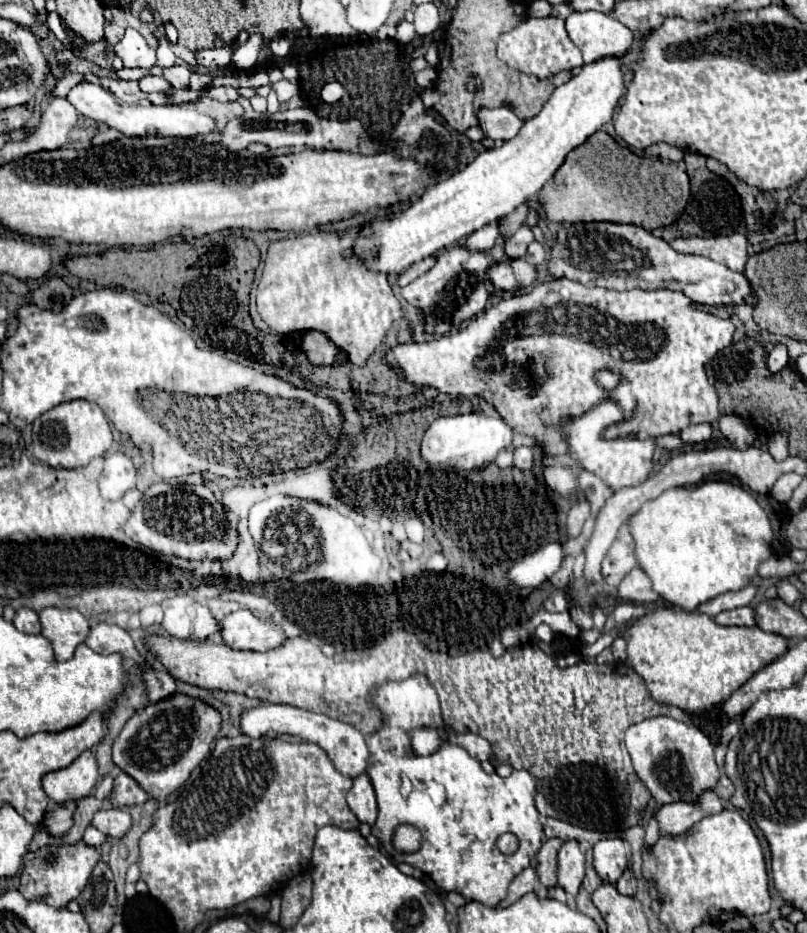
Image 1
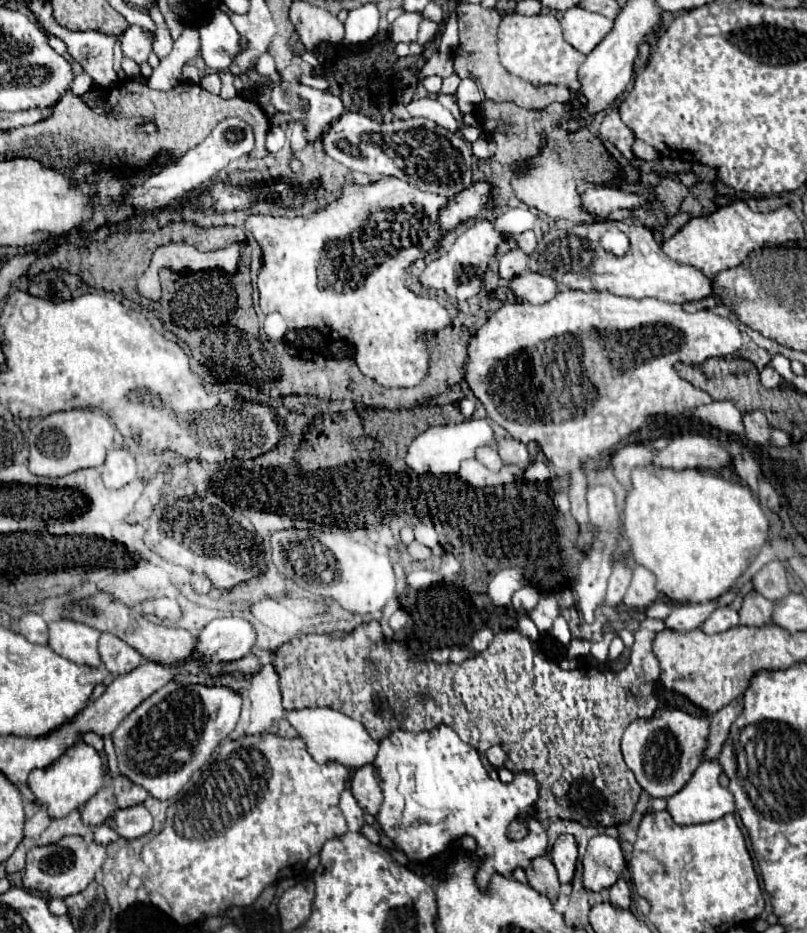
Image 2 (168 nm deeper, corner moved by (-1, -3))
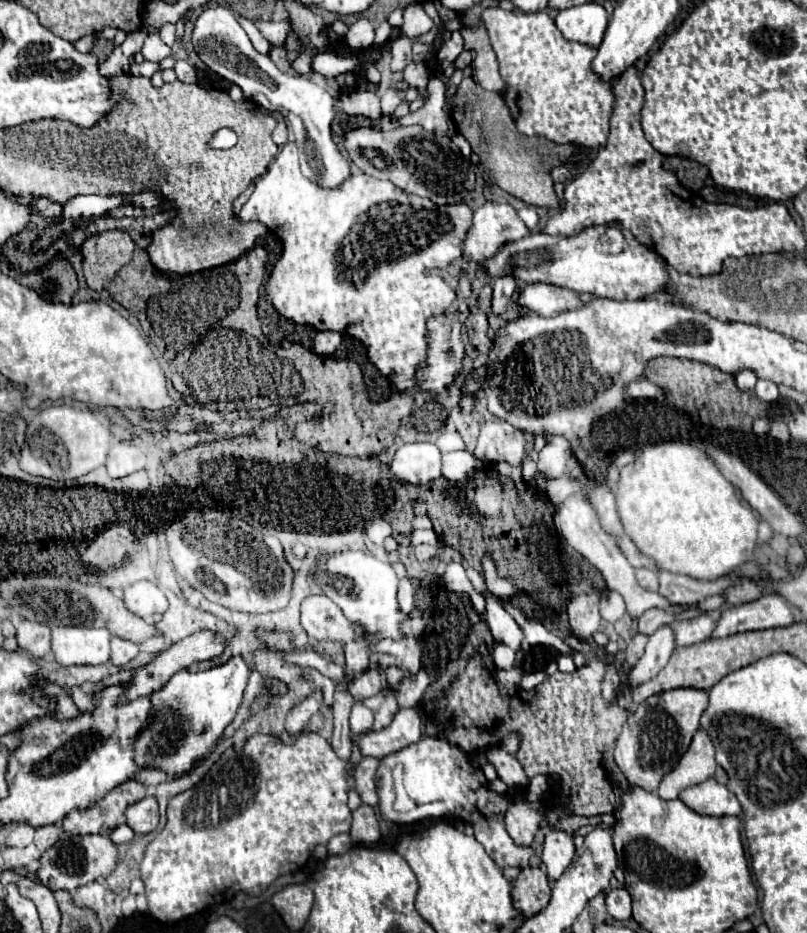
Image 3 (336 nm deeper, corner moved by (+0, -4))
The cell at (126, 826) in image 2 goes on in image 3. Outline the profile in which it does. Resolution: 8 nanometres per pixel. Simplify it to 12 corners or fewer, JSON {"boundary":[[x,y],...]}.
{"boundary":[[146,797],[126,809],[126,825],[146,835],[158,825],[158,803]]}

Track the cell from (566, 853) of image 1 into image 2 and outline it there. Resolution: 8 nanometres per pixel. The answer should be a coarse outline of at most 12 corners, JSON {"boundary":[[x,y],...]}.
{"boundary":[[561,834],[551,860],[559,880],[571,882],[577,864],[577,842]]}

